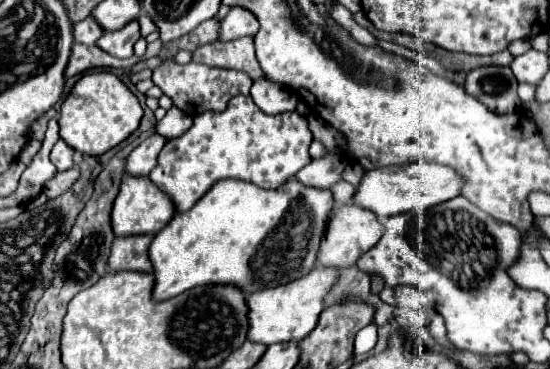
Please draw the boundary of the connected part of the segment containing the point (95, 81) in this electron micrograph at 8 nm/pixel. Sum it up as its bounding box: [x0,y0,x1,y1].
[60,73,142,155]

